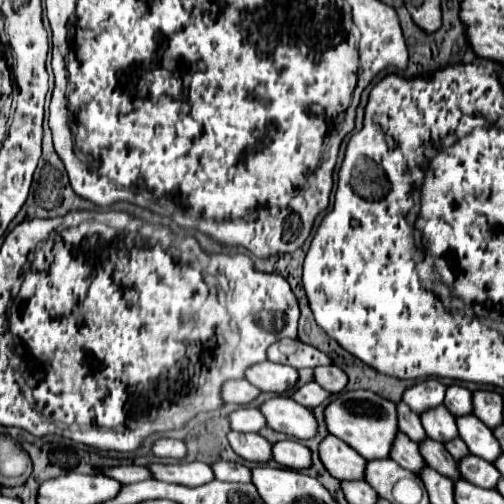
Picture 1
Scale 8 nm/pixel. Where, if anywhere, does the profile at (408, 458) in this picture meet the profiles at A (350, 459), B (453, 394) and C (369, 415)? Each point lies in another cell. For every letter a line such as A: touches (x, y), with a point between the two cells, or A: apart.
A: apart
B: apart
C: touches (392, 443)

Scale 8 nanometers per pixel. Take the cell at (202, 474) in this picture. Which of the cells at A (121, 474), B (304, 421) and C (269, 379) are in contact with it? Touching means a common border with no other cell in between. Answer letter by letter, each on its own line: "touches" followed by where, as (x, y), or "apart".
A: touches (150, 471)
B: apart
C: apart

